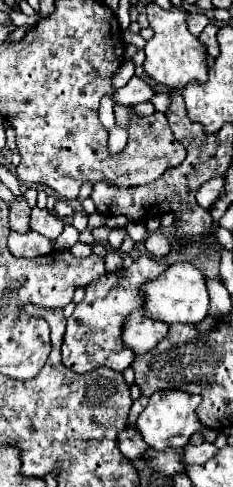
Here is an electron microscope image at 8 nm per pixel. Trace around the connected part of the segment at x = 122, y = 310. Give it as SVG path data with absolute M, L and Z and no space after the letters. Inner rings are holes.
M143 254L133 262L131 268L109 272L97 278L97 282L91 282L85 290L83 302L79 302L71 318L67 318L67 330L61 346L63 366L77 374L91 372L99 366L107 366L115 372L125 372L131 366L135 354L121 346L121 322L131 310L141 308L141 284L149 278L157 278L157 274L161 274L165 266L167 264L163 260L155 260Z

